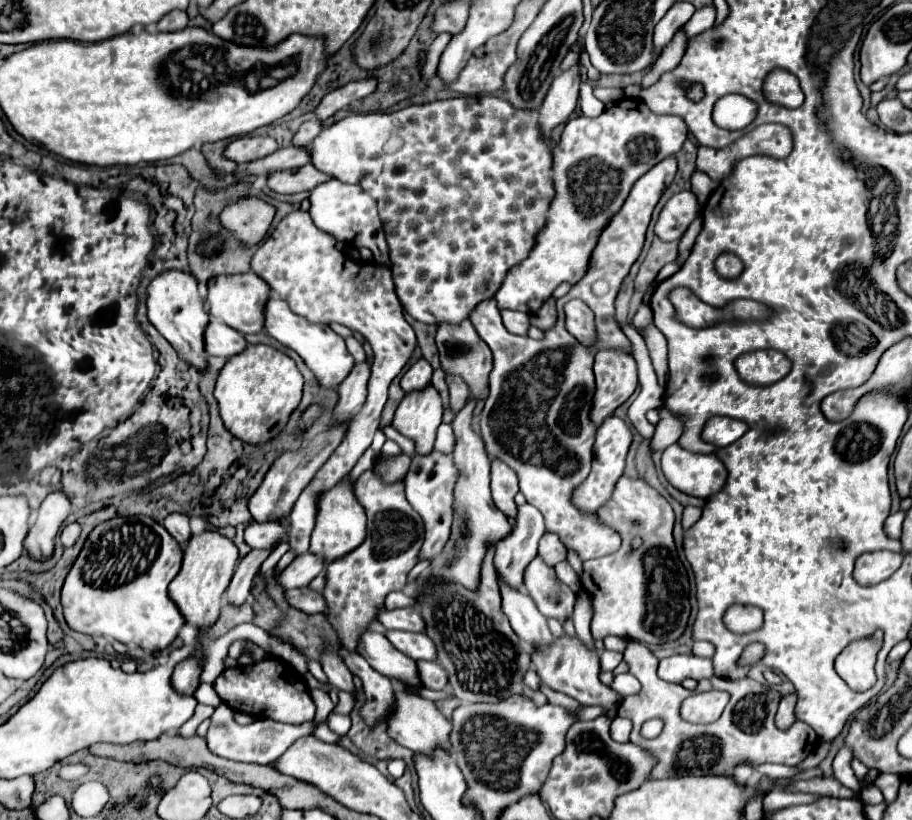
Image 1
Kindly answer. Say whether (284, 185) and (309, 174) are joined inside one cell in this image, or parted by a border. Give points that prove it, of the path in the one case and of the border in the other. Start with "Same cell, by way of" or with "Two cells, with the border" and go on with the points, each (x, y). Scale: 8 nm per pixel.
Same cell, by way of (296, 180)

